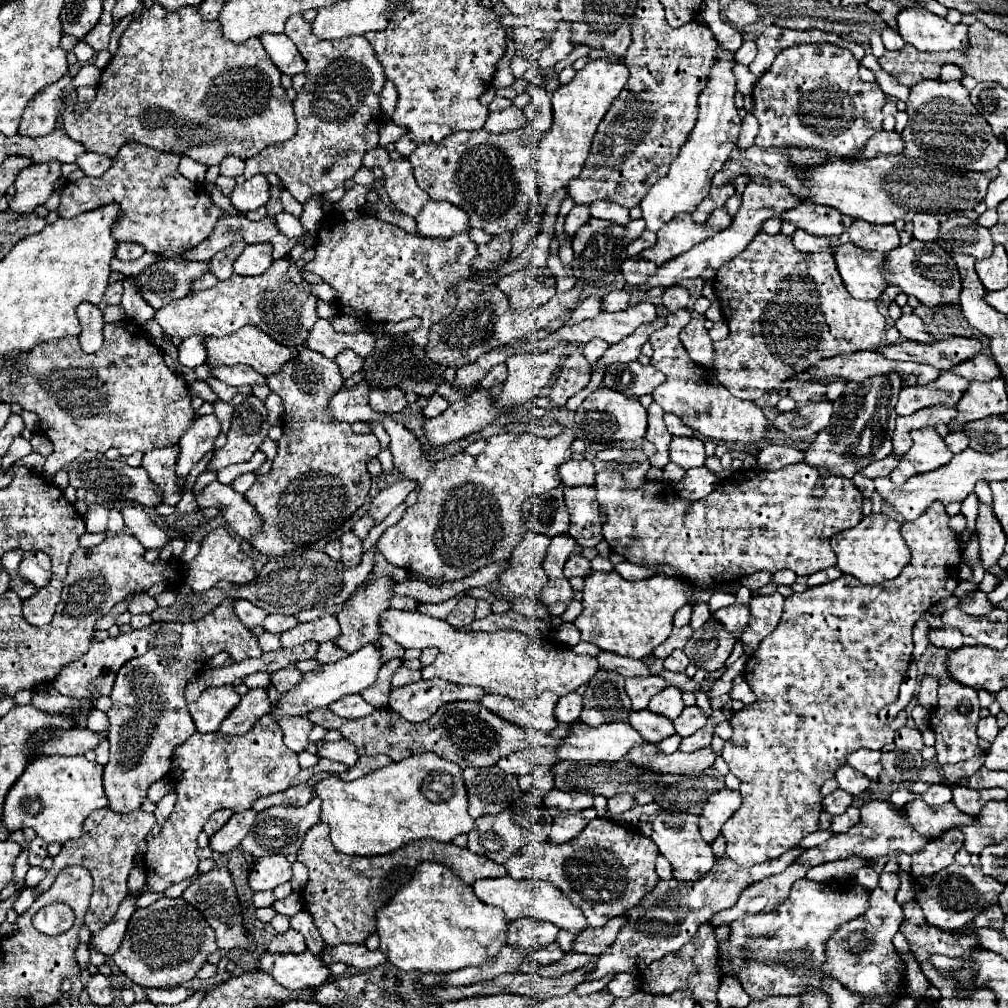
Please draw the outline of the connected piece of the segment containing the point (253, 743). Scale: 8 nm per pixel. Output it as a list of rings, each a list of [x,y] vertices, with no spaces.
[[[263,715],[245,735],[221,737],[213,733],[195,733],[175,749],[175,763],[183,769],[183,777],[175,787],[177,803],[173,813],[161,827],[159,839],[149,843],[145,853],[145,873],[149,891],[165,891],[175,883],[195,875],[199,859],[195,855],[197,835],[211,813],[219,809],[243,811],[259,797],[285,791],[293,777],[301,771],[297,753],[283,743],[283,731],[273,715]]]

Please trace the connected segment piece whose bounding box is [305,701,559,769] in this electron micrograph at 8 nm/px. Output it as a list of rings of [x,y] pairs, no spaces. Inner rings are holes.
[[[481,701],[445,703],[437,709],[437,713],[431,719],[427,719],[423,723],[409,723],[389,707],[377,709],[373,715],[359,719],[359,721],[347,721],[337,715],[331,715],[329,707],[321,707],[319,711],[313,711],[313,713],[309,711],[309,715],[305,715],[305,717],[325,729],[339,729],[341,735],[345,739],[349,739],[361,755],[385,753],[393,761],[403,761],[405,757],[411,757],[417,753],[435,753],[441,759],[457,763],[461,769],[495,765],[501,757],[511,755],[511,753],[525,749],[525,747],[539,747],[539,745],[555,747],[555,745],[559,745],[559,741],[551,739],[549,733],[517,727],[515,723],[501,719],[499,715],[491,713]]]

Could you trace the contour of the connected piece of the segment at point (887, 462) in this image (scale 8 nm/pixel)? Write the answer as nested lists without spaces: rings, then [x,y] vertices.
[[[889,455],[889,457],[885,457],[885,459],[881,459],[881,461],[873,461],[873,463],[869,463],[869,467],[863,467],[863,469],[859,471],[859,475],[869,477],[869,479],[889,477],[889,473],[897,467],[897,463],[899,463],[899,457]]]

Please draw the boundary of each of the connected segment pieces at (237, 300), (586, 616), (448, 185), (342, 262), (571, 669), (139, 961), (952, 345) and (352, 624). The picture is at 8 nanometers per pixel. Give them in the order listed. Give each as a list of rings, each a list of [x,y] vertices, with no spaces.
[[[277,259],[265,273],[257,277],[233,275],[225,281],[219,281],[211,289],[195,291],[181,299],[173,299],[173,303],[157,309],[155,321],[163,327],[165,333],[179,339],[187,339],[191,335],[225,337],[241,329],[243,325],[257,325],[283,345],[289,347],[303,345],[309,329],[319,319],[315,311],[317,297],[313,297],[309,291],[299,289],[289,279],[287,267],[289,267],[287,259]]]
[[[591,573],[583,587],[583,613],[575,619],[581,639],[597,645],[603,651],[643,659],[659,643],[663,643],[673,629],[673,615],[679,607],[689,603],[691,587],[679,577],[653,575],[643,581],[625,581],[619,573]]]
[[[523,127],[509,133],[487,133],[487,131],[457,131],[449,137],[445,137],[441,143],[425,143],[413,151],[409,157],[413,165],[413,175],[417,179],[417,185],[427,191],[427,195],[433,201],[449,201],[457,207],[461,207],[469,215],[471,227],[479,227],[491,235],[501,235],[507,231],[515,231],[521,227],[527,207],[531,201],[531,193],[537,193],[539,189],[539,173],[535,169],[535,155],[537,145],[541,141],[541,133],[533,131],[533,127]]]
[[[345,211],[335,213],[319,229],[319,241],[315,245],[315,259],[305,263],[303,271],[319,275],[337,291],[339,315],[353,315],[373,323],[399,323],[409,317],[419,317],[423,327],[431,327],[455,309],[455,297],[449,293],[459,279],[467,279],[471,273],[471,261],[477,255],[477,245],[467,233],[455,235],[451,239],[429,239],[421,235],[411,235],[401,227],[375,219],[365,211]]]
[[[389,609],[385,611],[385,615],[381,615],[381,631],[387,633],[391,639],[395,639],[401,647],[417,647],[417,649],[425,649],[425,647],[437,647],[439,655],[435,657],[435,661],[429,667],[423,667],[423,679],[447,679],[451,683],[459,683],[459,685],[481,685],[487,691],[511,697],[511,699],[533,699],[537,695],[541,695],[543,691],[553,691],[555,695],[567,695],[571,691],[575,691],[579,685],[587,683],[599,669],[595,657],[591,655],[577,655],[573,653],[569,647],[561,647],[557,643],[553,643],[551,639],[543,639],[543,637],[533,637],[521,631],[495,631],[495,633],[485,633],[485,631],[467,631],[461,633],[457,629],[453,629],[447,621],[441,619],[433,619],[429,615],[423,615],[419,611],[399,611],[399,609]]]
[[[165,897],[145,909],[137,909],[129,921],[127,937],[131,937],[131,943],[123,943],[125,953],[117,953],[115,961],[121,971],[141,987],[177,987],[193,979],[207,957],[217,949],[213,929],[183,897]]]
[[[947,337],[937,343],[913,343],[913,341],[899,341],[895,345],[879,347],[877,351],[883,353],[887,359],[897,361],[915,361],[927,363],[941,371],[949,371],[963,363],[965,359],[981,353],[983,341],[969,339],[969,337]]]
[[[379,577],[359,595],[351,597],[347,607],[337,615],[341,625],[341,635],[335,643],[347,653],[355,653],[367,643],[379,643],[379,615],[389,609],[389,599],[393,581],[389,577]]]

